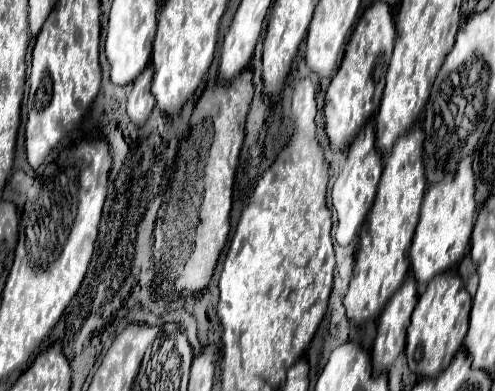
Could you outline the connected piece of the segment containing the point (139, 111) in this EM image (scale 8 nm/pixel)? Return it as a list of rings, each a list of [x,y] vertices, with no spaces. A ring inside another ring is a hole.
[[[147,65],[145,71],[131,85],[131,93],[127,101],[127,115],[131,123],[135,123],[137,127],[145,125],[145,121],[149,119],[155,107],[155,97],[151,93],[151,79],[153,79],[153,67]]]

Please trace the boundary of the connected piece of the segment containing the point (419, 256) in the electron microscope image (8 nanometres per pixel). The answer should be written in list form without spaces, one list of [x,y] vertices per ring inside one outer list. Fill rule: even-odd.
[[[463,157],[455,175],[449,175],[445,181],[429,185],[423,199],[419,225],[415,229],[409,253],[411,269],[419,283],[419,289],[425,289],[435,275],[451,269],[463,259],[469,247],[473,223],[475,223],[475,175],[472,158]]]

